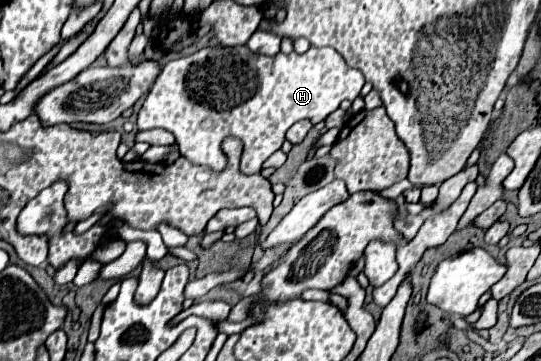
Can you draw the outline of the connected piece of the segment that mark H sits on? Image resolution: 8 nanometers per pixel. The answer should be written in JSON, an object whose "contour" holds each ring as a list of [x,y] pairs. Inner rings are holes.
{"contour":[[[203,48],[195,54],[177,56],[171,60],[155,80],[147,100],[143,102],[137,126],[139,130],[163,128],[169,130],[179,146],[181,156],[195,164],[205,164],[211,170],[221,172],[225,166],[221,154],[221,142],[227,136],[241,138],[245,144],[241,156],[241,172],[257,174],[261,172],[261,164],[283,146],[285,132],[299,120],[311,120],[311,124],[323,122],[331,112],[339,108],[343,100],[355,100],[365,84],[365,78],[359,70],[345,64],[343,56],[337,54],[335,48],[309,48],[305,54],[291,52],[289,56],[279,52],[277,56],[261,56],[251,54],[249,58],[241,58],[237,52],[229,48]]]}

